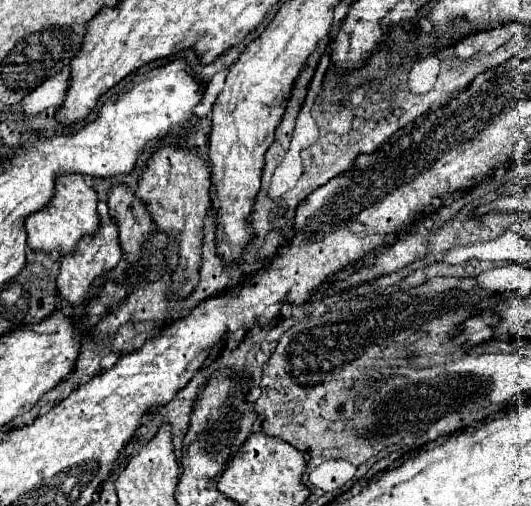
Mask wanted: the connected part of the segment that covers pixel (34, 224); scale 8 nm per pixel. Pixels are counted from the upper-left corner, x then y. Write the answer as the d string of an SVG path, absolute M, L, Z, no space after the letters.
M62 175L56 179L56 195L52 199L52 205L44 207L38 213L32 213L26 219L26 233L28 233L28 245L34 251L44 253L58 253L60 257L70 255L76 251L76 245L82 237L94 235L100 227L100 217L96 211L98 195L96 191L84 181L82 175Z

